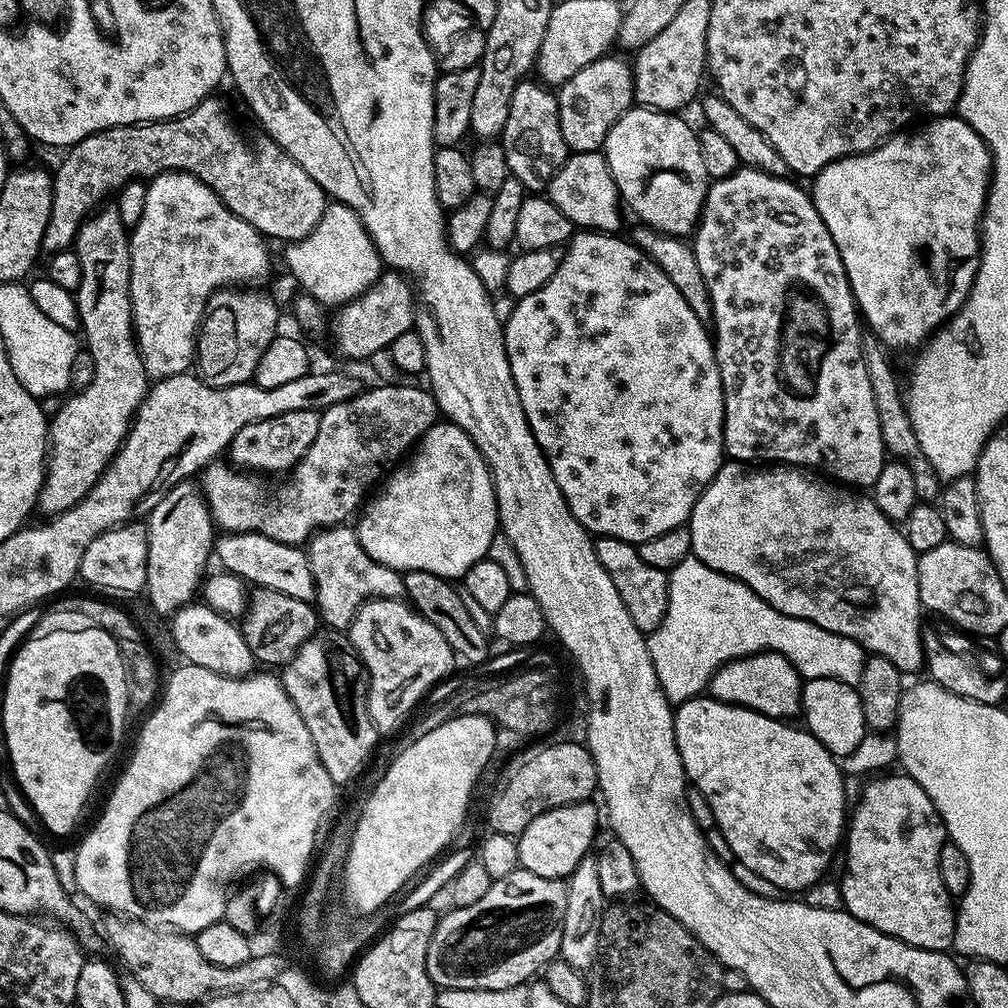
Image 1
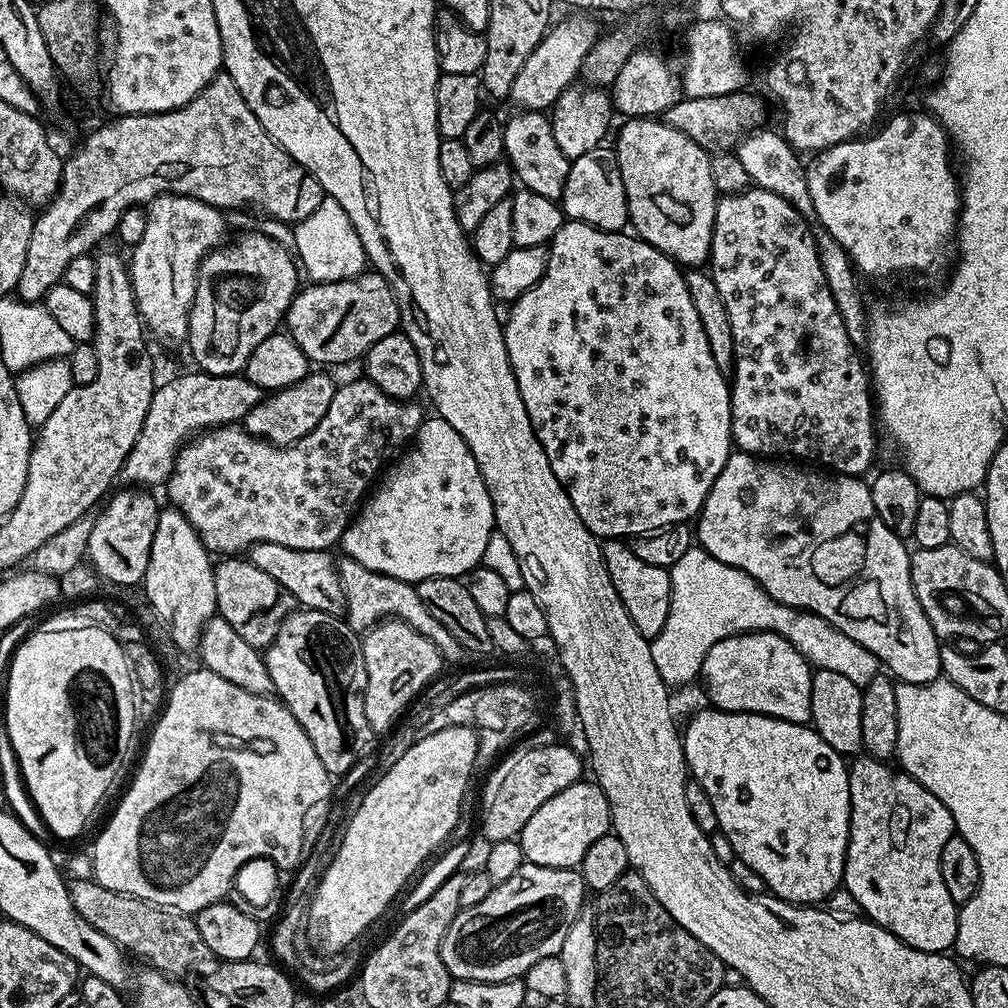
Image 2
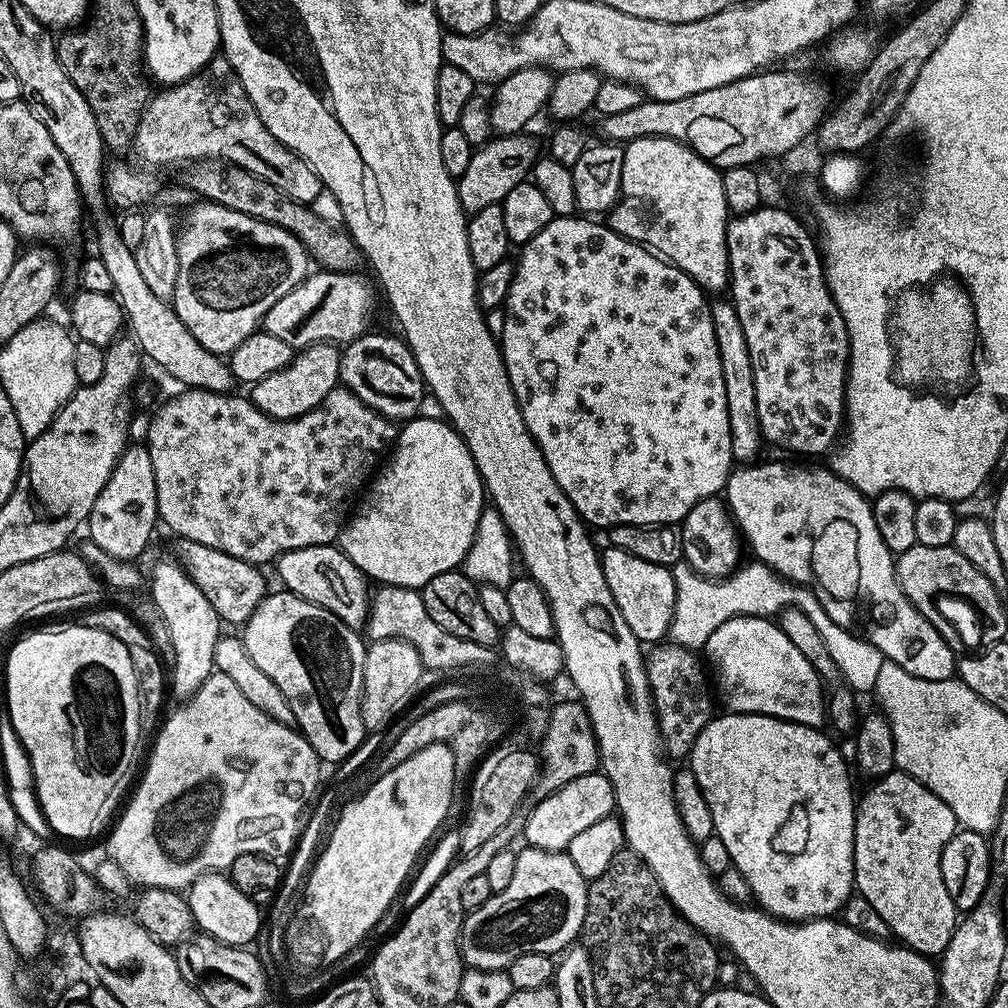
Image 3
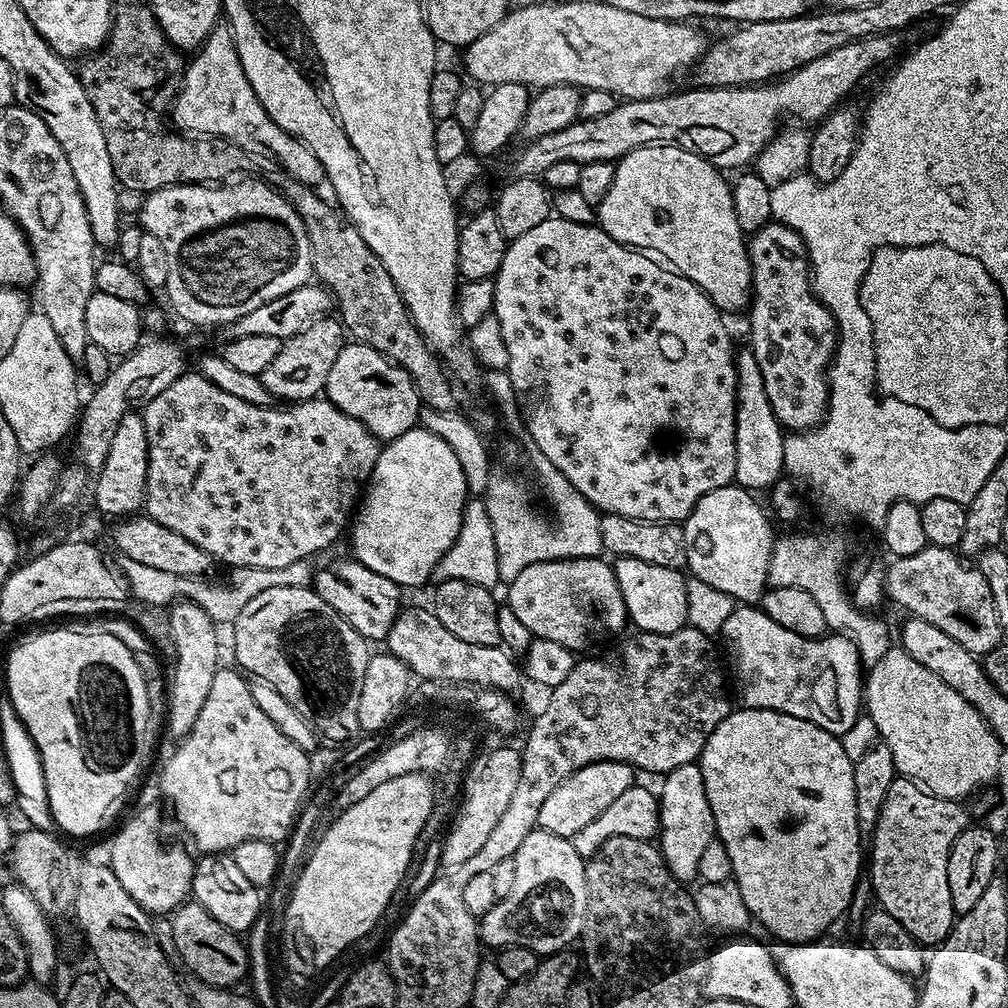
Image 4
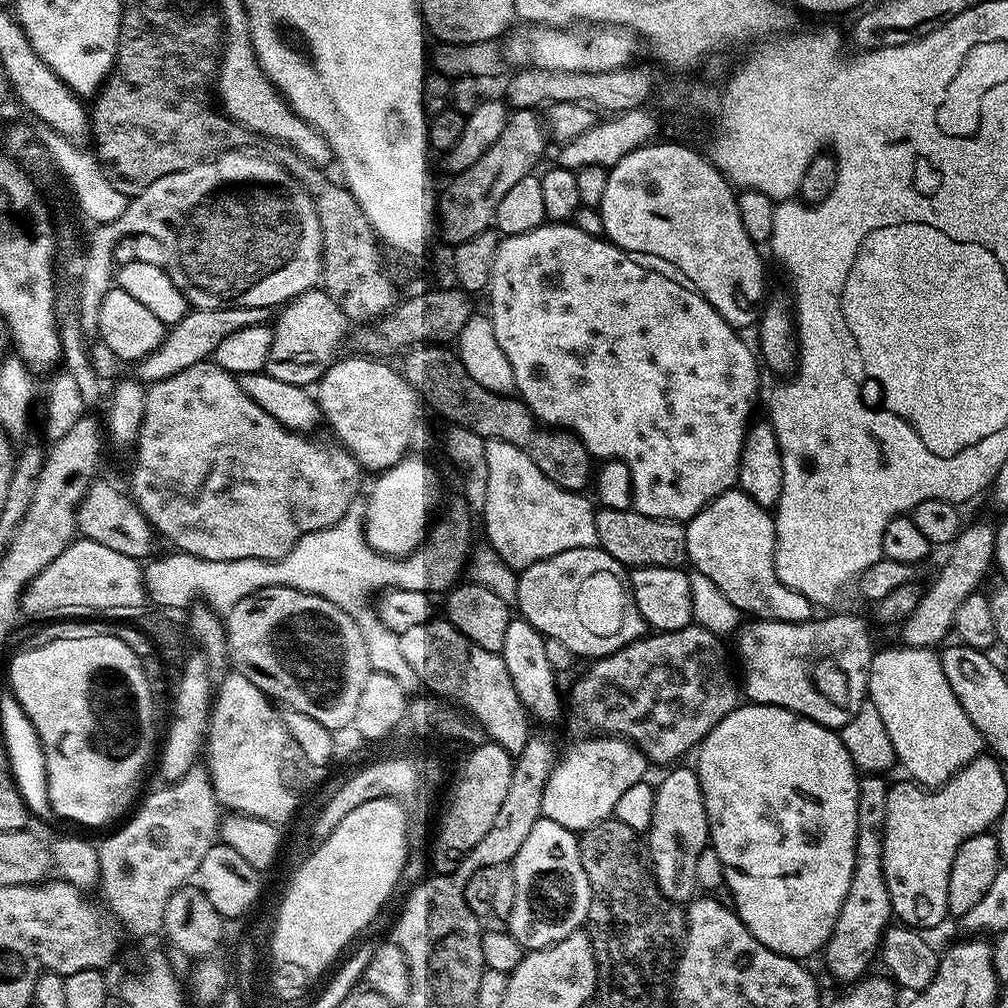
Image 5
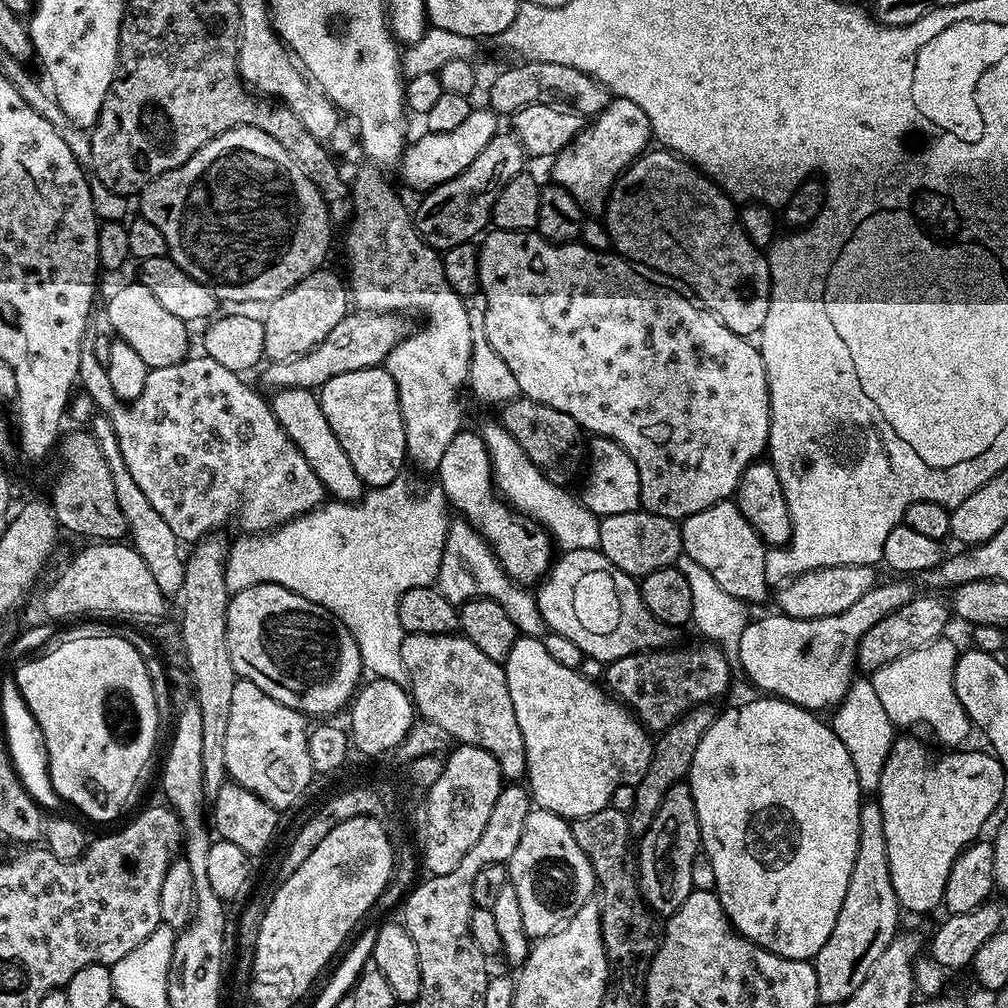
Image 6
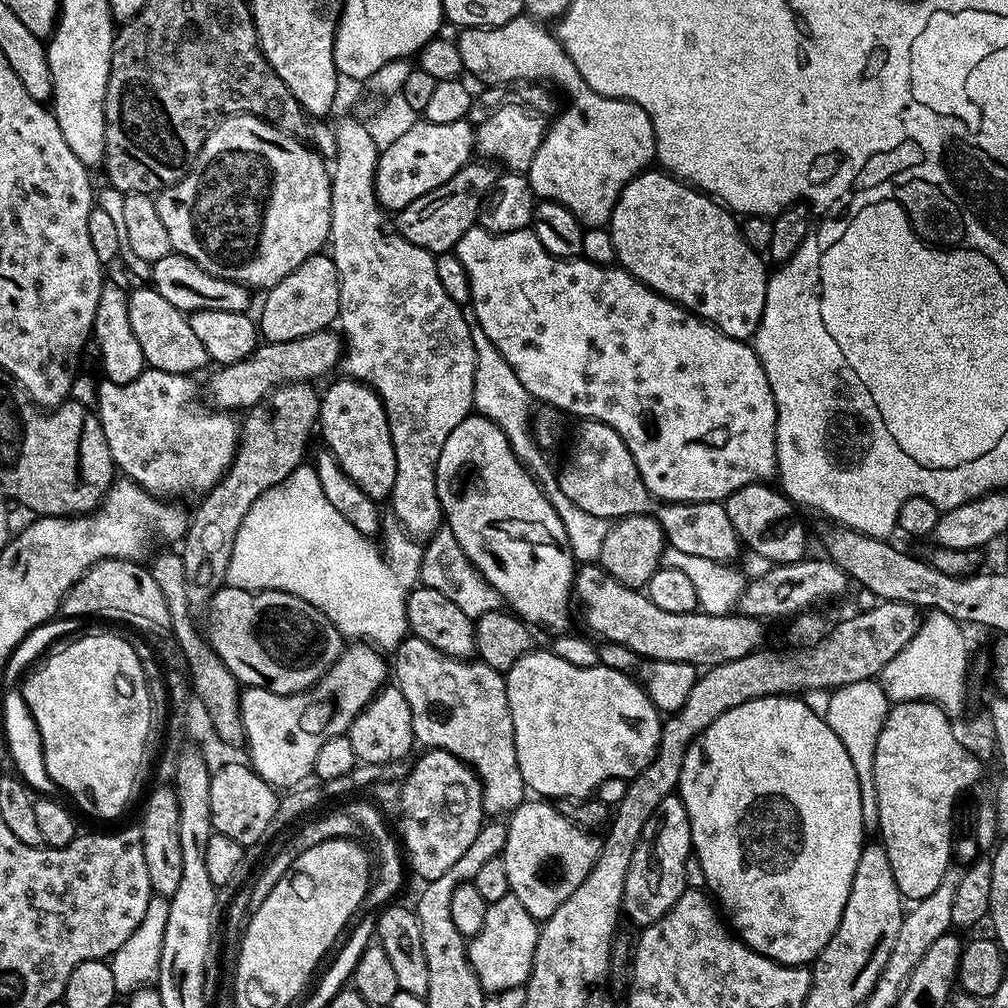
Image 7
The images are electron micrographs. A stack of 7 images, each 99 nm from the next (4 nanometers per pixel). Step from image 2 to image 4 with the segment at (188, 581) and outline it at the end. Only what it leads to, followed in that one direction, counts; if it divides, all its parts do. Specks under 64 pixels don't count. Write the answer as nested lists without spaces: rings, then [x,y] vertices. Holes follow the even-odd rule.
[[[181,599],[171,605],[168,617],[170,618],[170,630],[174,630],[174,650],[176,659],[170,668],[170,683],[168,684],[168,710],[166,713],[167,731],[172,731],[176,738],[183,738],[198,722],[198,713],[202,711],[202,702],[210,695],[210,685],[214,682],[216,669],[221,667],[220,640],[216,637],[218,625],[202,610],[202,606],[193,604],[192,601]]]

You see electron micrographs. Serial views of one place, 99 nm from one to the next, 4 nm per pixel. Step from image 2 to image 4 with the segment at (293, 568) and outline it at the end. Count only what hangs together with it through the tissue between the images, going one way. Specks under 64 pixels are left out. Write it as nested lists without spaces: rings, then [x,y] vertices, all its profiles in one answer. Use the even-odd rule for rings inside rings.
[[[354,558],[336,560],[325,568],[317,567],[314,572],[314,591],[320,595],[322,602],[330,606],[358,634],[369,642],[387,641],[390,626],[398,619],[402,611],[400,595],[402,589],[399,584],[390,582],[390,578],[382,578],[382,574],[374,574],[366,566],[362,566]]]

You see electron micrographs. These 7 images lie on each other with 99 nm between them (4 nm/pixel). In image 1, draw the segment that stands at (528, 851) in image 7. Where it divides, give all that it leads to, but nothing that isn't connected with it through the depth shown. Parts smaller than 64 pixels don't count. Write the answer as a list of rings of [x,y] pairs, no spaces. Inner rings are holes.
[[[518,867],[506,878],[493,880],[490,890],[486,890],[486,895],[474,906],[466,906],[462,910],[455,908],[453,912],[443,913],[437,919],[436,929],[430,938],[430,950],[426,954],[426,970],[430,978],[436,983],[437,989],[457,988],[458,990],[506,990],[519,984],[527,985],[533,979],[532,975],[539,973],[541,969],[549,964],[551,960],[557,959],[560,954],[560,943],[562,942],[562,926],[566,918],[566,894],[568,886],[564,880],[555,880],[554,878],[542,878],[538,874],[530,874],[530,870]]]

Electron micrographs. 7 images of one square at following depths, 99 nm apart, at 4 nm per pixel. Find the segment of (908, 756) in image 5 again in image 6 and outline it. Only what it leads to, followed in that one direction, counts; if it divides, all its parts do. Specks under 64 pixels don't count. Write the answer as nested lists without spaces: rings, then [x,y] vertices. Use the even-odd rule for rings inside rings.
[[[941,638],[930,645],[926,655],[918,652],[902,654],[902,658],[894,658],[894,662],[871,673],[870,681],[874,691],[878,694],[883,709],[886,710],[886,714],[897,729],[916,730],[912,728],[921,724],[936,735],[938,743],[948,744],[944,746],[963,745],[960,743],[968,736],[967,723],[959,724],[956,720],[936,721],[940,716],[940,680],[932,676],[932,672],[938,671],[939,668],[944,671],[944,674],[951,674],[956,665],[957,655],[958,648],[955,648],[948,638]]]

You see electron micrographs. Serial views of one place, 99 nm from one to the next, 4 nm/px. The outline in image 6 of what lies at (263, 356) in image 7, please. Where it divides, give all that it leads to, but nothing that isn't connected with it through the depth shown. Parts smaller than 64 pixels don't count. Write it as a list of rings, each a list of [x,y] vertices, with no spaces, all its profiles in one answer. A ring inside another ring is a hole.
[[[349,311],[348,315],[326,334],[322,342],[318,342],[316,348],[312,348],[306,354],[289,360],[277,360],[263,365],[264,373],[260,380],[268,387],[268,390],[281,388],[310,388],[319,390],[330,378],[338,378],[338,374],[350,374],[350,370],[366,370],[378,368],[384,360],[410,335],[408,328],[409,317],[399,312],[361,312]]]

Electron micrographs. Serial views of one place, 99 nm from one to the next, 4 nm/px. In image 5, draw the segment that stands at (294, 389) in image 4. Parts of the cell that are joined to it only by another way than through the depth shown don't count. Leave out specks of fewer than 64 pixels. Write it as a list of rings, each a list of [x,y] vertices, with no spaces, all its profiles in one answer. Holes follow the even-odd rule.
[[[320,286],[298,294],[279,312],[276,324],[271,325],[272,345],[264,371],[282,382],[315,385],[320,375],[334,362],[335,352],[339,350],[348,328],[350,332],[350,322],[346,314],[338,310],[338,302],[334,302],[334,298],[330,298],[330,294],[326,294]]]

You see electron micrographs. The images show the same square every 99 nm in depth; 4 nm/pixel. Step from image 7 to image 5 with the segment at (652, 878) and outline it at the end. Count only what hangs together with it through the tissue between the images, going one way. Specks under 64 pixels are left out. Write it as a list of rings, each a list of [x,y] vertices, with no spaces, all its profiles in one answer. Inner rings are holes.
[[[684,766],[665,771],[668,773],[664,781],[655,785],[654,814],[652,827],[646,833],[646,851],[652,873],[656,875],[656,885],[663,896],[667,900],[688,902],[697,891],[694,870],[698,866],[698,854],[709,847],[710,841],[704,795],[696,769],[680,767]]]

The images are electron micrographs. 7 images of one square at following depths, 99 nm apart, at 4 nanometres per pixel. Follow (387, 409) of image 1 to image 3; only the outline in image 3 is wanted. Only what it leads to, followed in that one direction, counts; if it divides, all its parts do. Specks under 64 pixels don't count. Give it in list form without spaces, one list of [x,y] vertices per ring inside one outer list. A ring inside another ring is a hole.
[[[338,386],[322,398],[320,407],[293,420],[275,420],[262,410],[253,406],[251,399],[244,400],[237,394],[221,394],[219,392],[203,392],[200,388],[181,391],[181,396],[168,400],[152,416],[148,424],[148,440],[146,447],[150,454],[150,462],[154,462],[154,486],[158,494],[158,520],[182,540],[202,542],[202,546],[214,546],[214,550],[222,550],[234,558],[242,558],[257,566],[271,565],[284,552],[298,550],[306,546],[322,546],[339,541],[340,531],[348,523],[365,491],[366,485],[373,479],[374,473],[381,467],[382,461],[389,455],[398,435],[398,424],[378,414],[370,406],[362,402],[349,388]]]

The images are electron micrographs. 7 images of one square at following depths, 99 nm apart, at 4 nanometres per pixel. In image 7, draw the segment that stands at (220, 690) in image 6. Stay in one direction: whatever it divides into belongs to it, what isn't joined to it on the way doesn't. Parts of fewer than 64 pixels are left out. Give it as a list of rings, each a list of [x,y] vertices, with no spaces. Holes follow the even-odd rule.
[[[311,383],[281,384],[273,388],[269,396],[263,396],[253,408],[247,409],[243,417],[240,432],[240,445],[236,447],[236,456],[232,459],[222,479],[205,495],[197,504],[196,513],[191,513],[188,522],[188,533],[184,536],[182,547],[179,549],[182,558],[182,567],[186,569],[186,598],[190,598],[190,606],[193,610],[211,605],[212,595],[222,587],[225,587],[228,579],[228,567],[230,566],[230,554],[234,554],[234,542],[238,538],[238,530],[250,510],[250,506],[266,490],[278,486],[295,468],[305,463],[304,451],[308,448],[308,439],[312,432],[317,431],[320,418],[319,391],[315,392]]]

